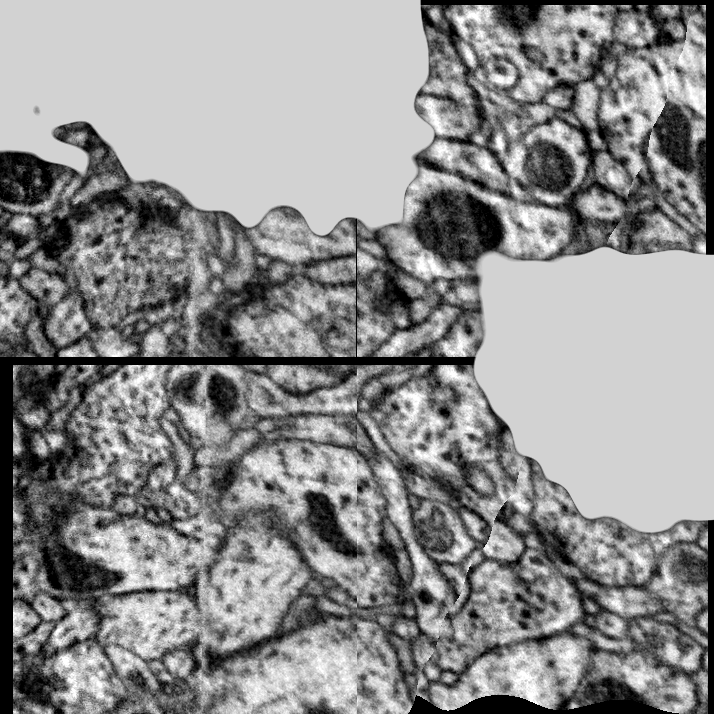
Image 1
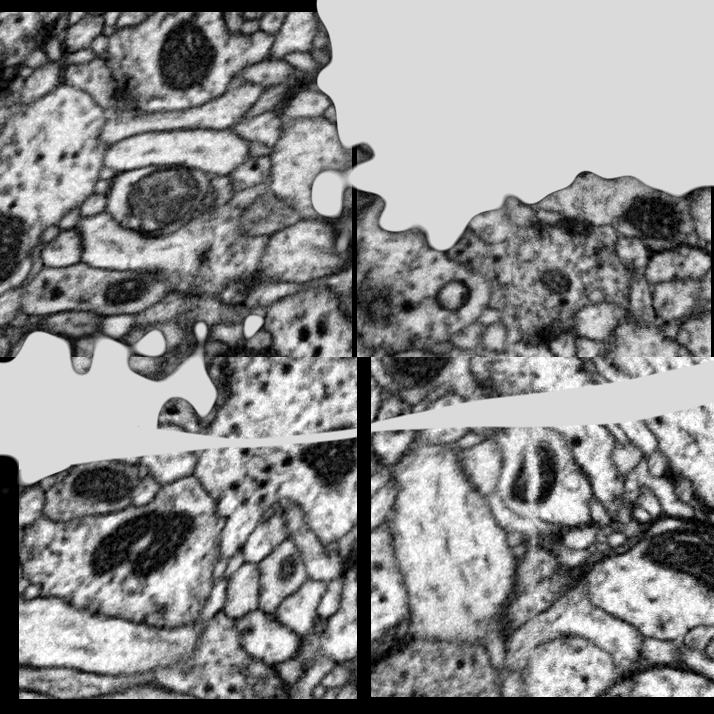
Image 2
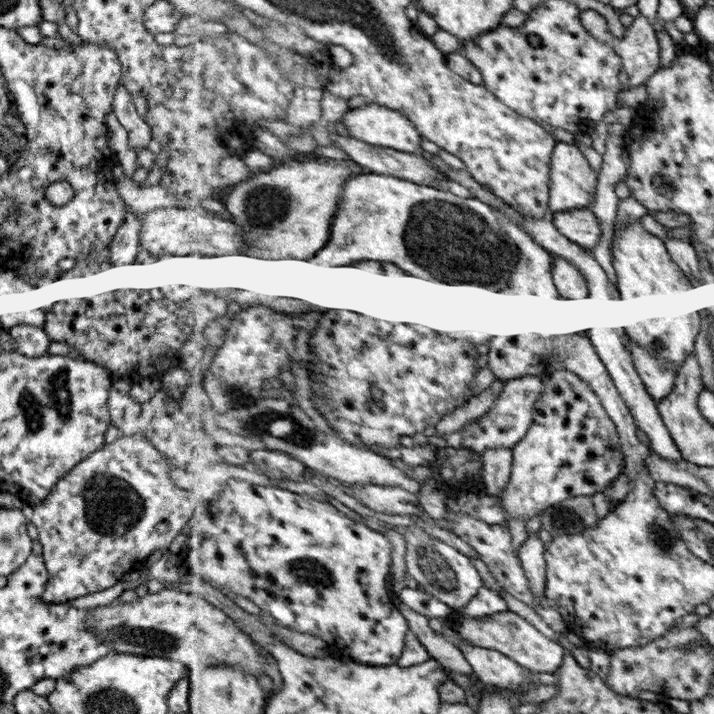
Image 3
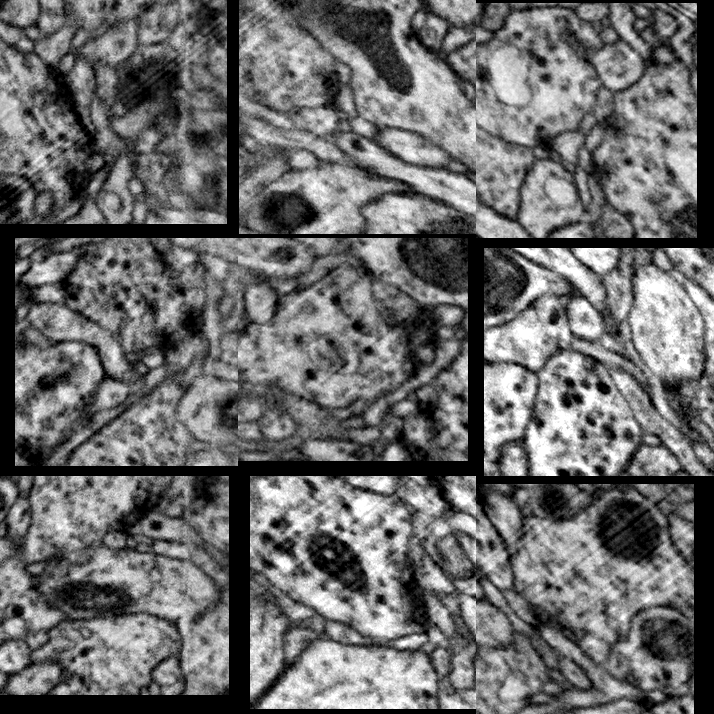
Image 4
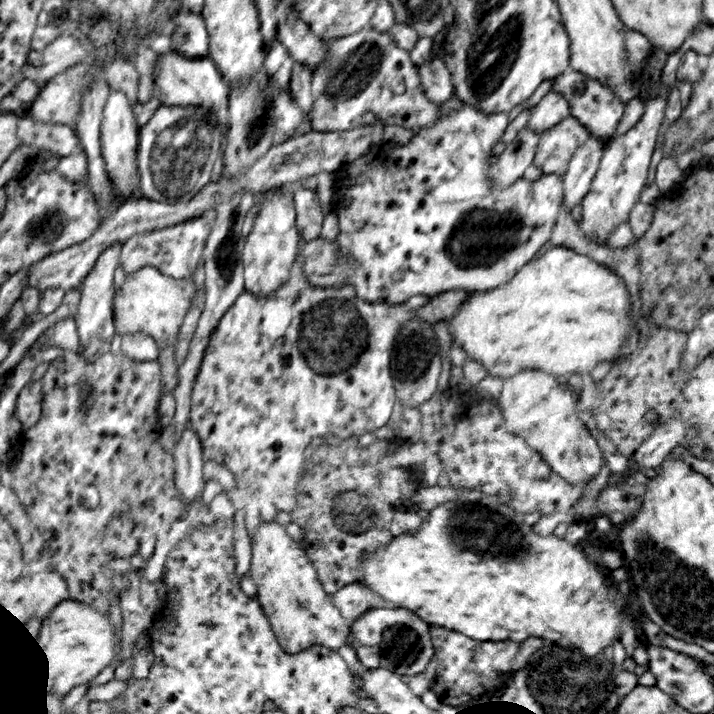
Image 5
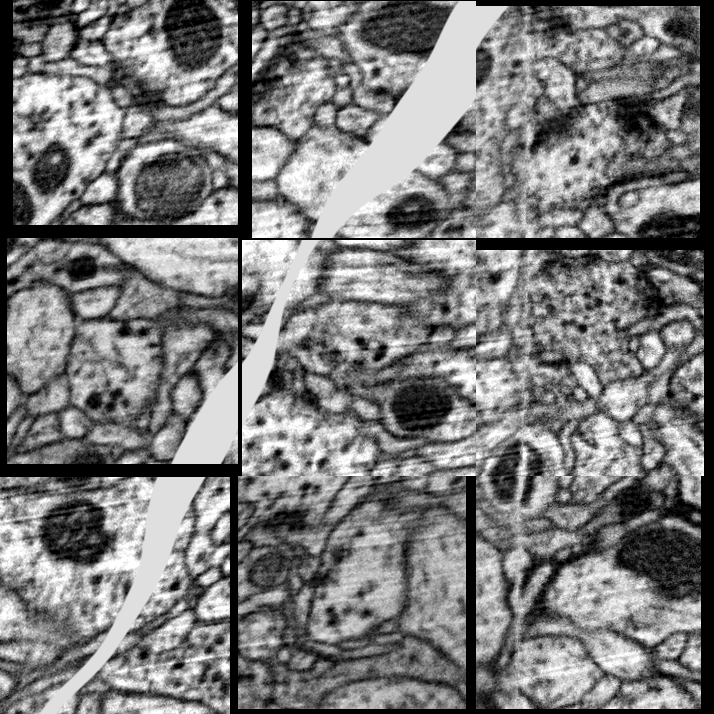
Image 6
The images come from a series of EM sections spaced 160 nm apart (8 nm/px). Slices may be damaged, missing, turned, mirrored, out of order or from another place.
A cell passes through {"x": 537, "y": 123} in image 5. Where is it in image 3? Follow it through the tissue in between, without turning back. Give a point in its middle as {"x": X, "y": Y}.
{"x": 507, "y": 632}

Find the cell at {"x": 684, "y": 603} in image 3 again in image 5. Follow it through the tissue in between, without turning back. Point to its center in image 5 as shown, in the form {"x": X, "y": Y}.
{"x": 508, "y": 34}

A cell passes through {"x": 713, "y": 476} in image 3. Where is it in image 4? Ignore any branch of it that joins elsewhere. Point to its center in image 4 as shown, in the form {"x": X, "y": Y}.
{"x": 653, "y": 465}

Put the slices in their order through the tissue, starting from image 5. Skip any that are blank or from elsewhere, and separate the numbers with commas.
5, 2, 6, 1, 4, 3

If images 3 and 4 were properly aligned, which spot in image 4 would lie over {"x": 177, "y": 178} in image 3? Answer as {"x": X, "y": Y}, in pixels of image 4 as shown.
{"x": 165, "y": 179}

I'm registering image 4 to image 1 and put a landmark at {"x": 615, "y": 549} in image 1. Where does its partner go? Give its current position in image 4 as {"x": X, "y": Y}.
{"x": 595, "y": 619}

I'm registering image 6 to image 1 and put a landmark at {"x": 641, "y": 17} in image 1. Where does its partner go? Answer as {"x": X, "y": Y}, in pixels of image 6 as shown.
{"x": 77, "y": 39}

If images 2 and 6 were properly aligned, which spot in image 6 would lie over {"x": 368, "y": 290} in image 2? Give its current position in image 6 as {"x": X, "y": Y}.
{"x": 392, "y": 303}

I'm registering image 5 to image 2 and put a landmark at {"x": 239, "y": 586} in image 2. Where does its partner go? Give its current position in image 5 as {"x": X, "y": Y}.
{"x": 554, "y": 104}

